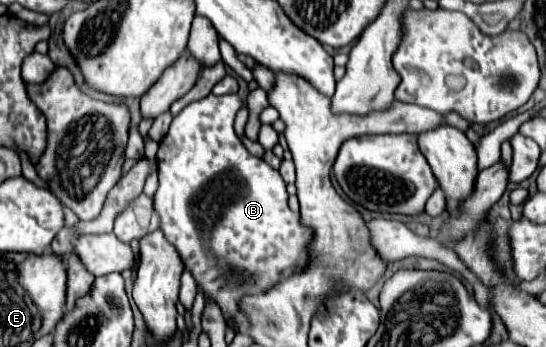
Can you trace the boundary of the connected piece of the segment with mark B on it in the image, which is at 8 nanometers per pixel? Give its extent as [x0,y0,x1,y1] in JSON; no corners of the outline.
[154,94,310,322]

